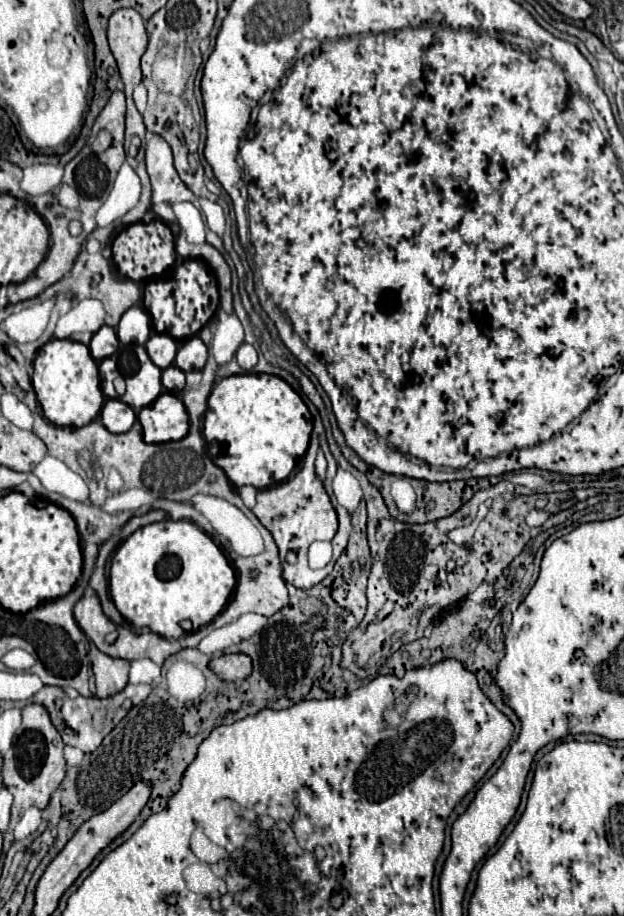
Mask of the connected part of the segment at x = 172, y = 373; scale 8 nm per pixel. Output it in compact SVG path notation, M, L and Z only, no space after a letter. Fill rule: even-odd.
M169 366L163 370L163 386L167 392L173 392L175 396L179 396L185 388L185 372L179 370L177 366Z

